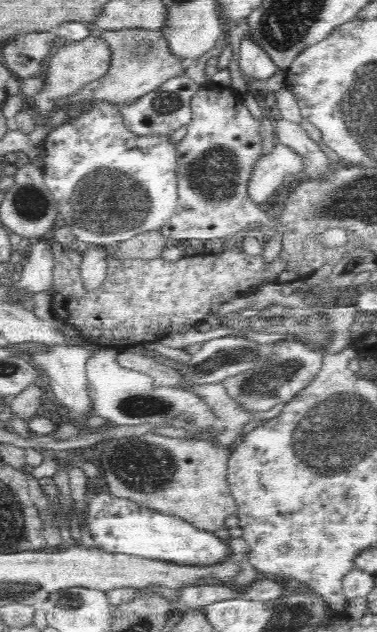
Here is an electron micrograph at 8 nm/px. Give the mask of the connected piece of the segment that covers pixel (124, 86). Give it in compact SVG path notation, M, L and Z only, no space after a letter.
M128 29L128 30L102 30L100 32L97 32L97 34L100 36L100 38L110 47L112 58L111 58L111 65L110 68L107 70L107 73L103 75L102 78L99 78L98 80L95 80L94 82L88 83L86 86L83 86L81 90L79 90L76 94L73 94L72 96L67 97L67 108L69 108L69 111L67 111L66 115L69 114L77 114L81 112L82 110L87 110L88 108L93 107L93 103L95 101L107 101L109 103L112 103L113 105L125 105L139 97L143 97L146 93L149 93L150 91L153 91L154 89L157 89L159 86L162 85L162 83L165 83L168 79L174 78L176 75L184 74L184 67L188 63L185 59L181 59L180 57L177 57L176 55L173 55L170 52L170 48L168 47L167 40L164 38L164 35L160 32L160 30L150 30L150 29Z

